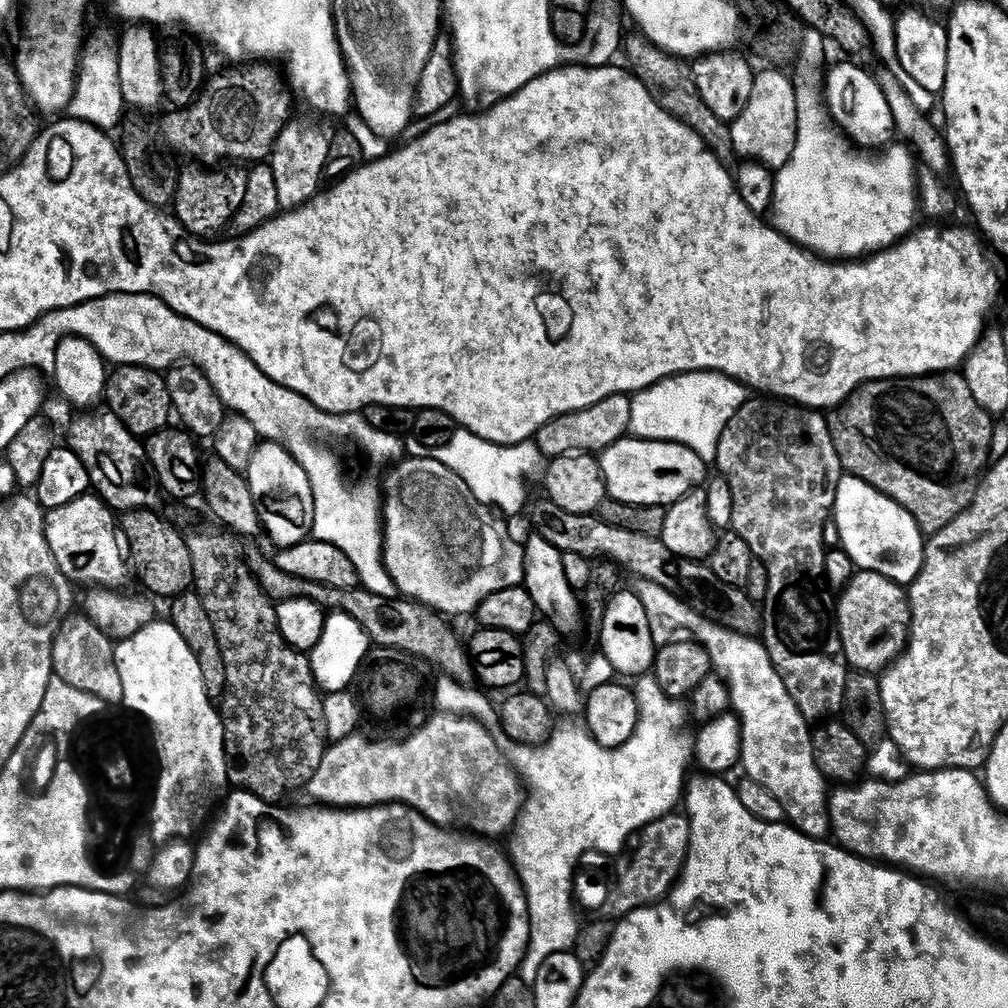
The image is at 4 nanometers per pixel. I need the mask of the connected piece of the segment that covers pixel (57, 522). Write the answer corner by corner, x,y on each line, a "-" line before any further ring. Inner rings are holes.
96,494
79,497
69,505
47,513
48,540
61,570
77,585
101,584
99,587
104,590
124,588
122,586
132,572
128,565
130,540
115,515
112,505

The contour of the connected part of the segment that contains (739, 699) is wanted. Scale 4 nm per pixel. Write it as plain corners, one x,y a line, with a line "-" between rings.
748,668
748,688
736,692
731,711
739,717
743,728
740,759
742,768
748,771
747,779
766,786
774,798
784,803
784,814
791,827
808,836
827,837
832,830
828,816
830,792
824,789
826,777
816,761
813,729
808,728
810,720
800,712
779,670
764,672
764,668
756,668
756,676
752,676
752,668

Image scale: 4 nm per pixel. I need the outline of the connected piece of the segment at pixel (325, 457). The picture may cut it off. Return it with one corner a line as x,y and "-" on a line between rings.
292,420
293,428
297,428
297,435
293,445
299,447
299,459
304,465
307,477
310,478
311,489
315,492
315,526
313,537
320,541
330,542
352,562
358,570
361,585
365,591
374,593
378,597
397,599
399,592
384,564
384,534
383,534
383,499
379,485
362,484
360,486
338,486
342,482
344,464
331,447
310,446
310,441
304,436
304,428
300,424
304,420

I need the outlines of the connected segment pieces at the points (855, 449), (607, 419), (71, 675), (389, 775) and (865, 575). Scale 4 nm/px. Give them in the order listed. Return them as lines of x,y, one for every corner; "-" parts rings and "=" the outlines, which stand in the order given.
937,374
935,376
917,376
915,378
902,379
898,381
885,380
883,383
865,384
856,391
855,396
847,401
846,406
839,409
838,415
844,424
836,424
834,435
840,460
844,463
844,471
849,476
856,476
862,482
884,492
894,502
898,502
918,522
920,531
925,537
938,534
946,526
950,526
961,516
971,504
976,501
977,495
982,487
982,477
989,467
988,455
992,452
992,439
996,436
996,428
992,425
993,413
986,411
974,396
974,390
968,385
967,379
960,374
=
611,396
586,410
571,412
554,418
542,430
536,433
534,443
546,458
574,456
577,454
601,454
608,447
625,439
632,427
632,396
=
76,618
69,619
56,634
52,659
55,675
60,676
70,686
100,698
109,706
123,705
124,683
116,665
116,644
98,625
91,622
79,624
=
452,712
435,714
413,736
408,736
405,740
367,740
362,734
355,734
346,737
345,740
337,740
328,749
328,753
322,758
322,766
314,774
312,781
306,785
306,793
312,800
317,800
316,804
329,808
339,808
341,810
355,810
358,808
375,808
380,804
405,804
408,808
413,808
415,812
420,812
430,822
434,822
440,828
449,830
464,830
469,828
469,833
480,838
496,838
492,836
504,836
511,833
516,826
520,811
525,806
526,788
522,783
522,777
506,755
505,749
500,749
498,741
492,737
492,732
484,724
479,724
479,719
471,715
456,715
=
857,571
841,592
844,593
840,600
838,596
834,611
844,647
843,658
852,668
856,667
857,673
879,673
908,647
912,606
907,591
882,574

